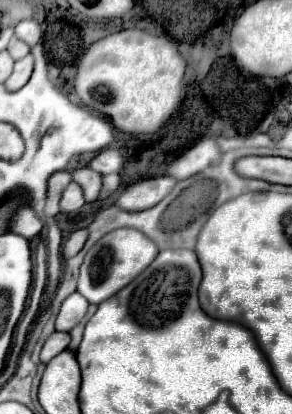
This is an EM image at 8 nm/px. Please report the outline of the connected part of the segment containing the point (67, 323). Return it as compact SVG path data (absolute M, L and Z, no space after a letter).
M72 293L60 307L60 313L56 317L56 329L58 331L72 331L86 315L88 301L80 293Z

